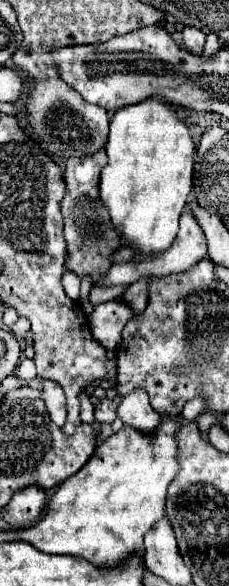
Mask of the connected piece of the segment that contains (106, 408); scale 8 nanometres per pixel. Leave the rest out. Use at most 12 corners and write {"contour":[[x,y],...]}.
{"contour":[[109,397],[99,399],[95,419],[111,423],[115,419],[117,403]]}

